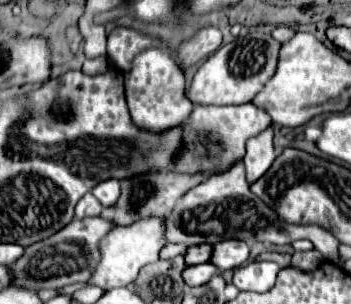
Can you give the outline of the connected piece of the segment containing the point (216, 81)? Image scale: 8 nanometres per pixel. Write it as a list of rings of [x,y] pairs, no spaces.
[[[243,32],[237,40],[221,46],[213,52],[193,76],[193,82],[187,86],[187,100],[193,104],[245,104],[263,88],[263,84],[275,74],[279,42],[273,40],[267,32]]]

